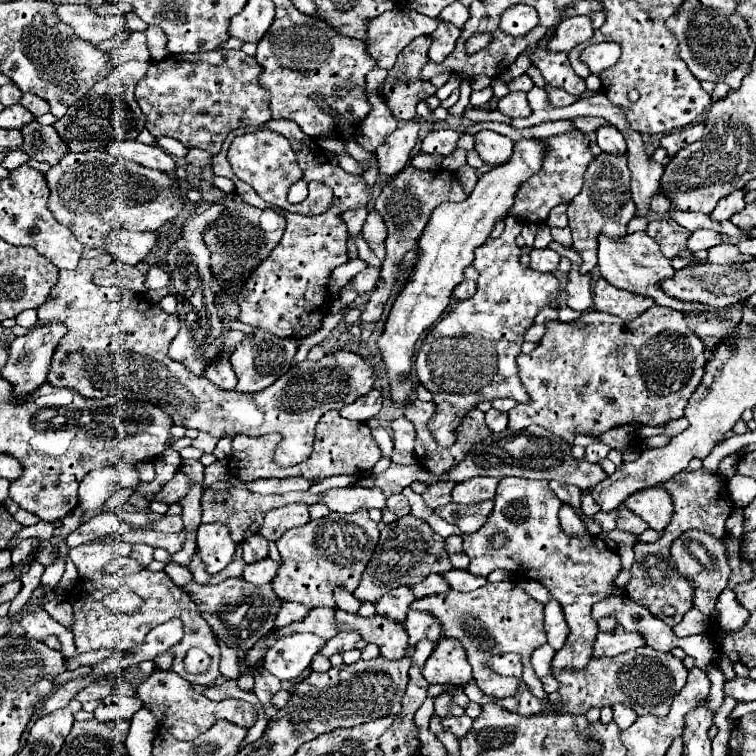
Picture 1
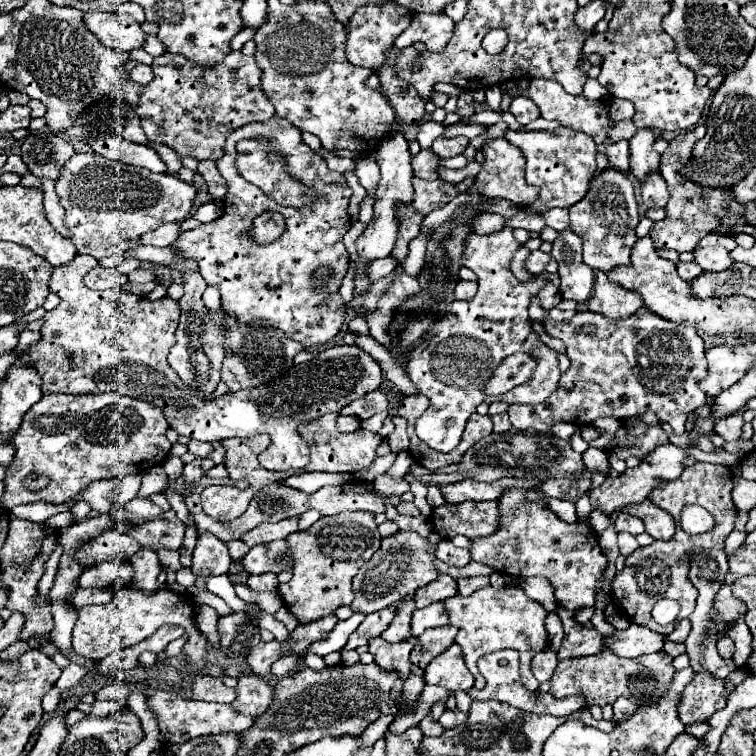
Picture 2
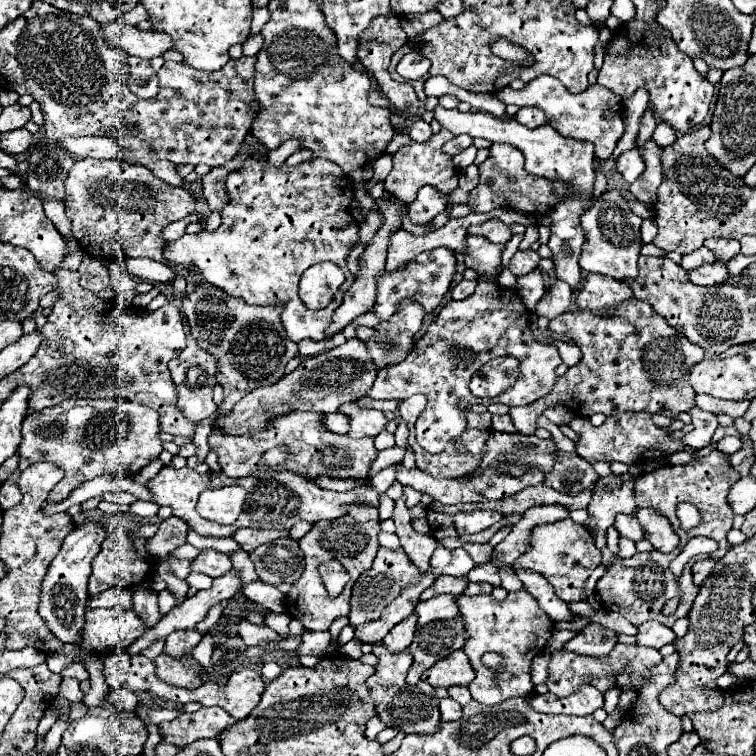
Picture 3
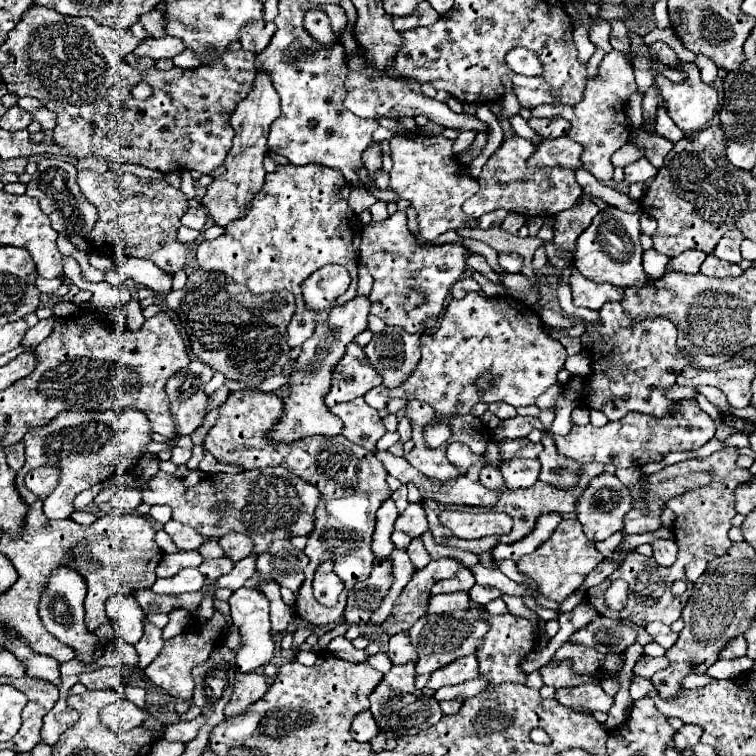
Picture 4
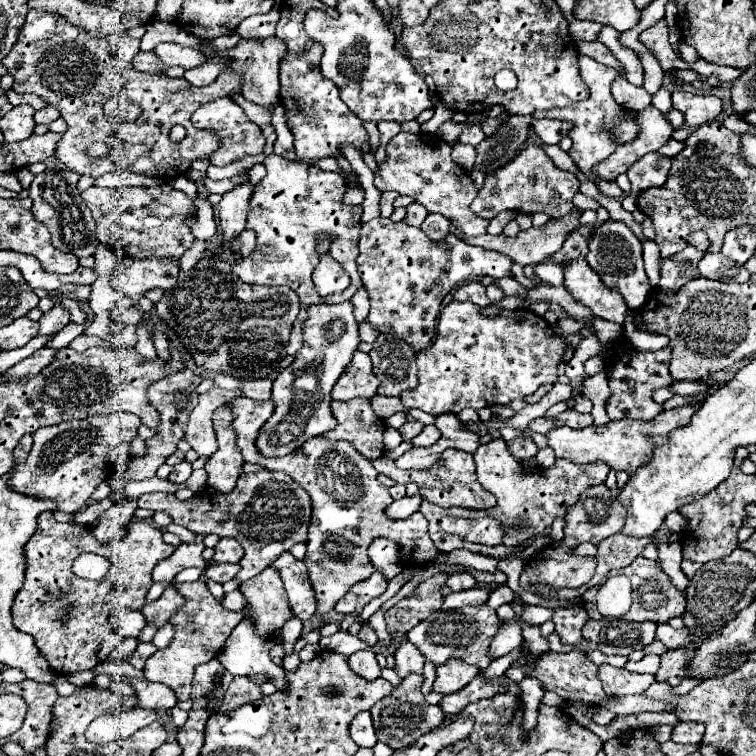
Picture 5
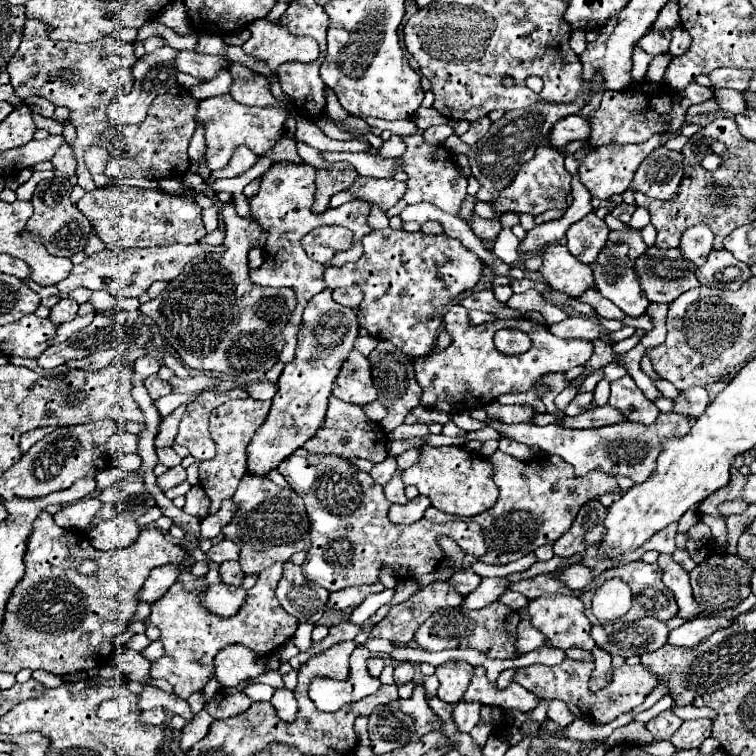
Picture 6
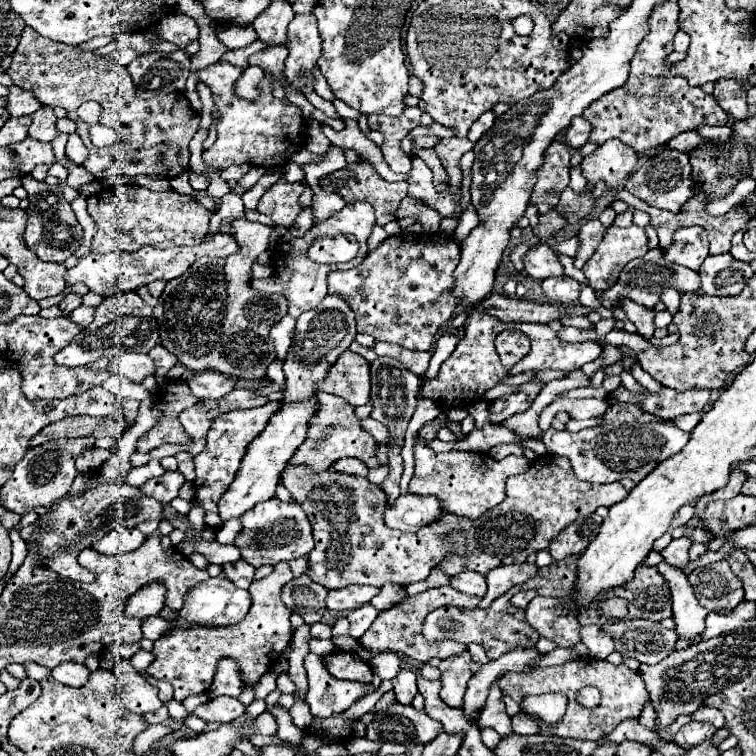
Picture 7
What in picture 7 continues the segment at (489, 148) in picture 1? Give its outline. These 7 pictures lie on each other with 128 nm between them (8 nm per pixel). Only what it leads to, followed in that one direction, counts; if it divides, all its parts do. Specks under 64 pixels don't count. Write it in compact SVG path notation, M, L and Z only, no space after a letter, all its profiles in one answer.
M554 140L544 154L544 164L536 170L536 184L530 196L530 204L538 208L538 214L546 214L558 206L560 194L570 182L570 150L564 142Z

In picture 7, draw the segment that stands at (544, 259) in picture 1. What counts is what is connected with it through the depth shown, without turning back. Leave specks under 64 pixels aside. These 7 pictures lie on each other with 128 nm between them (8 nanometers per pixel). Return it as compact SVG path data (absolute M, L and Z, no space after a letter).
M402 232L398 236L390 236L380 246L364 258L360 266L356 266L352 272L342 270L342 296L348 298L350 308L356 314L356 326L358 332L366 332L374 336L374 340L384 340L398 344L408 350L430 350L434 346L434 338L444 322L448 322L460 304L456 294L452 294L456 278L454 270L460 262L460 248L454 242L452 236L446 236L444 232L436 234L410 234Z

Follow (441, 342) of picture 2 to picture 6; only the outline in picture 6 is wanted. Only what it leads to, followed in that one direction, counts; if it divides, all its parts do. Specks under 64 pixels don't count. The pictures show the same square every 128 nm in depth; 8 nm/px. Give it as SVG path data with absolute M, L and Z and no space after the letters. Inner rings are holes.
M452 304L444 314L444 330L450 334L450 346L434 350L432 354L414 362L416 380L422 386L420 404L428 410L458 414L484 408L502 394L528 392L538 378L550 372L568 372L570 368L588 362L592 356L592 342L588 340L564 340L554 336L548 326L528 318L496 320L480 326L472 326L468 310L460 304ZM502 328L518 328L532 338L532 346L522 354L502 354L492 338Z

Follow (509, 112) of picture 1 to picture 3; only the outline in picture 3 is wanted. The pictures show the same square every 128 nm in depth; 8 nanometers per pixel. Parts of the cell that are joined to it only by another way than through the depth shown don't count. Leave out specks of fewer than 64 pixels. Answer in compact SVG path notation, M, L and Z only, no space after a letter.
M532 106L520 108L520 112L514 116L514 120L518 120L520 124L524 124L528 128L538 128L538 126L548 124L544 112L540 112L540 108L532 108Z

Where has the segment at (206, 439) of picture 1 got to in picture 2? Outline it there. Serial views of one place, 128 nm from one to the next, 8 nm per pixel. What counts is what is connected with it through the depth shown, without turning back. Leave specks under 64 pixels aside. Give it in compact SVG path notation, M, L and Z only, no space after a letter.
M190 440L188 444L188 450L194 454L194 456L200 456L200 458L206 458L212 454L212 444L210 442L198 442L198 440Z

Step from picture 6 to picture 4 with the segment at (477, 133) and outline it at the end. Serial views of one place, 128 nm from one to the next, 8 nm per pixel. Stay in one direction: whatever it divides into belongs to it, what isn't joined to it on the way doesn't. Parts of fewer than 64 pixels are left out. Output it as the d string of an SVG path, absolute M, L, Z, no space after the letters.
M462 132L462 134L458 134L458 138L454 140L454 146L452 146L452 152L454 154L464 152L466 148L470 148L470 144L474 142L474 138L476 138L476 132Z

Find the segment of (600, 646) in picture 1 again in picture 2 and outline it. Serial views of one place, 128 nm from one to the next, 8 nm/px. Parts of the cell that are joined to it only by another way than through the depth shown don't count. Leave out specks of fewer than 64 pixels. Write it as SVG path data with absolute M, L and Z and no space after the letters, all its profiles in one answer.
M630 624L626 630L616 630L612 636L604 636L602 646L616 656L636 658L640 654L658 652L664 646L664 636L652 632L650 628Z

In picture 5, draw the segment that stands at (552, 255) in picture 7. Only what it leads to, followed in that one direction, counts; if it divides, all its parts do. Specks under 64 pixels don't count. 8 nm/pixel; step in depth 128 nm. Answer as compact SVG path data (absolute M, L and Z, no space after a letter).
M578 258L564 266L564 288L574 296L576 302L590 308L596 316L624 324L628 312L624 298L620 298L620 292L600 282L584 258Z

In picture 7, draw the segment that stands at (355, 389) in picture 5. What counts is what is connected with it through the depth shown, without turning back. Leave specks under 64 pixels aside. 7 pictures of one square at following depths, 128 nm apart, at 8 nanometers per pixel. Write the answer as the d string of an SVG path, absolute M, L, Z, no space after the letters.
M346 350L330 368L328 376L320 384L320 390L344 398L352 406L364 406L370 402L370 364Z

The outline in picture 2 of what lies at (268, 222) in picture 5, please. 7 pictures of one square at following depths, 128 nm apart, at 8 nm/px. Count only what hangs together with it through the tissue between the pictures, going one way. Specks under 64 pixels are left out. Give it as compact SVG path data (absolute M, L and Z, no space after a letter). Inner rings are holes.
M278 116L268 122L256 122L234 130L226 138L224 156L216 160L216 168L228 182L228 194L222 200L224 212L218 220L200 224L198 228L180 234L174 242L178 250L186 258L194 258L198 262L206 284L220 290L224 310L236 320L244 324L252 320L268 320L274 328L282 330L288 338L306 348L334 338L344 322L338 288L350 262L350 256L342 244L342 236L350 228L348 204L352 190L344 182L344 176L340 172L332 172L326 166L326 160L302 142L302 132ZM252 136L264 136L270 138L272 145L280 145L280 150L284 150L288 156L288 172L300 178L306 186L312 186L324 194L332 194L332 198L320 198L316 208L286 208L278 206L254 184L240 178L234 166L234 146L240 138ZM266 210L274 210L284 216L286 232L268 246L256 246L246 232L250 230L252 218ZM320 266L328 266L332 276L324 286L314 286L314 272Z

